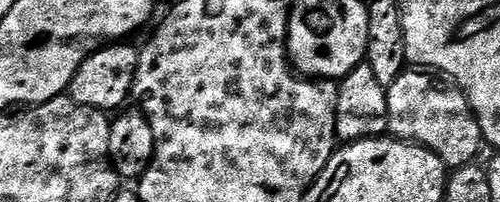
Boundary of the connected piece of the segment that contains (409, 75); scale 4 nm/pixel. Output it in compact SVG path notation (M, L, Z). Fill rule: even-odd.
M407 69L386 88L386 96L388 131L393 138L427 147L450 169L463 167L479 158L478 150L484 147L482 130L463 91L425 70Z

